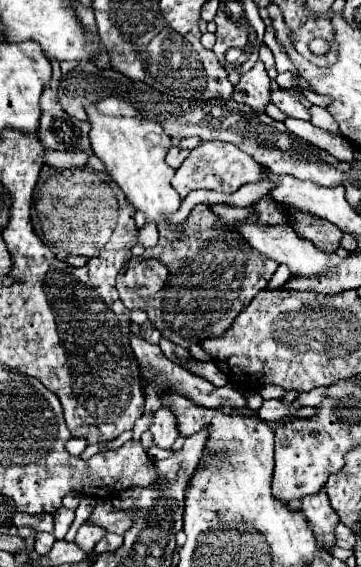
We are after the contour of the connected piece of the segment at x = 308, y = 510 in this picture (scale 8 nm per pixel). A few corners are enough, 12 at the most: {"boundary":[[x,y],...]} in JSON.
{"boundary":[[325,490],[301,498],[301,512],[319,546],[335,546],[339,516]]}

